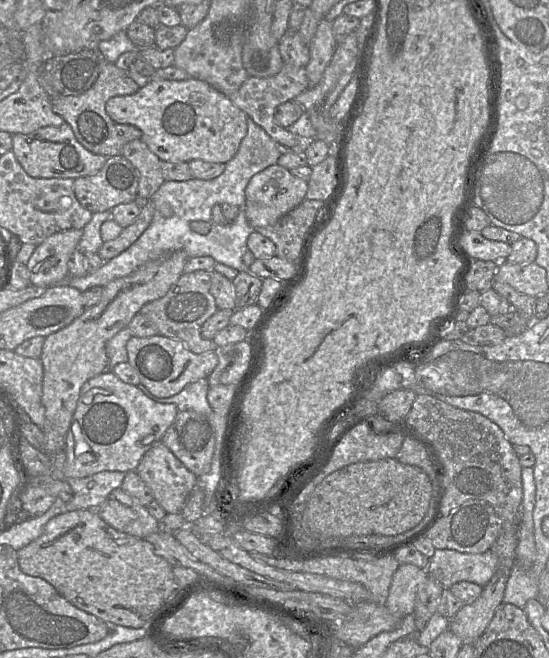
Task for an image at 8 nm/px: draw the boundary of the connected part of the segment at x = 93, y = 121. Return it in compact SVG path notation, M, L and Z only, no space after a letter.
M105 63L96 82L85 93L78 96L68 96L50 99L54 113L61 116L64 123L68 124L78 142L93 154L107 158L119 156L125 144L133 140L140 140L141 131L132 125L118 124L106 113L106 103L116 96L129 96L135 94L140 87L128 76L126 71L112 63Z

